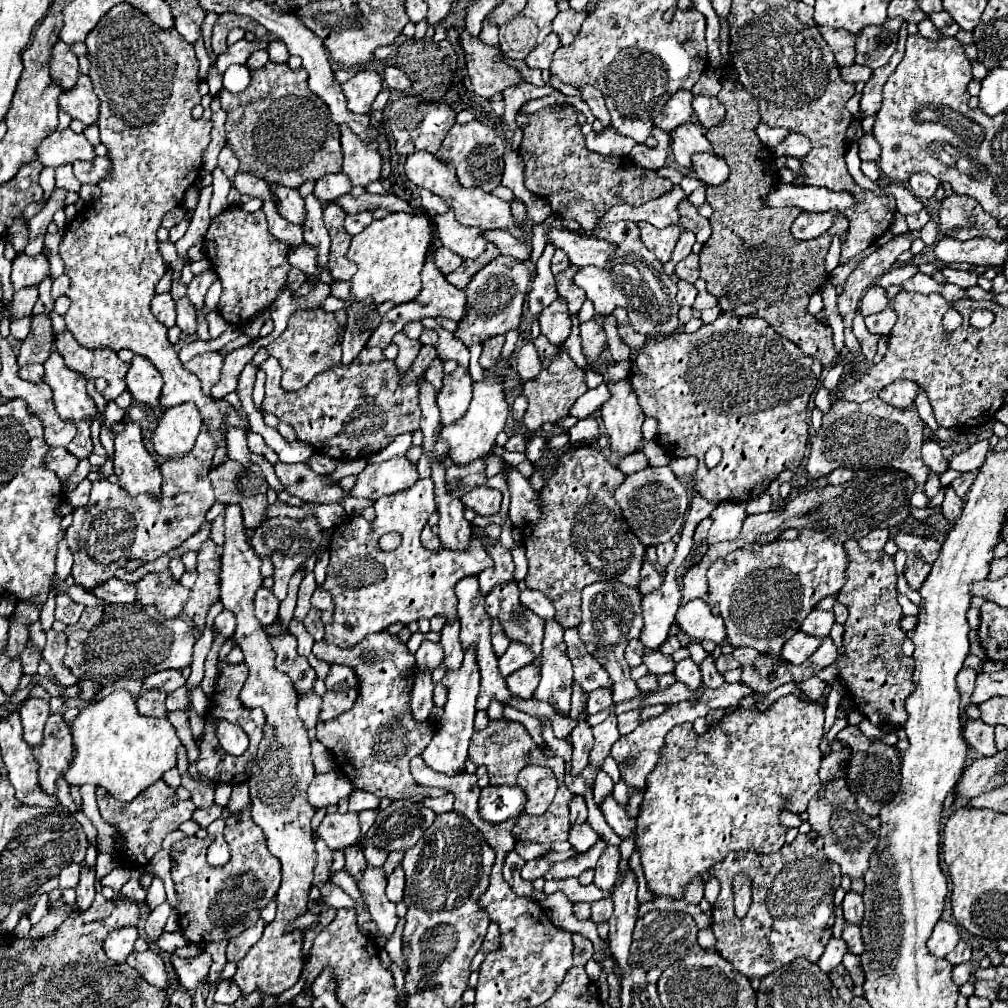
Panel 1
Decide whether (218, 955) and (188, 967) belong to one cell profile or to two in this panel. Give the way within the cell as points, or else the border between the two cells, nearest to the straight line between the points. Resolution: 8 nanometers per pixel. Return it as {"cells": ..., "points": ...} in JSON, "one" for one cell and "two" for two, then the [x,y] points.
{"cells":"two","points":[[203,951],[208,952],[208,954],[210,954],[210,956],[212,957],[212,965],[209,971],[209,985]]}

